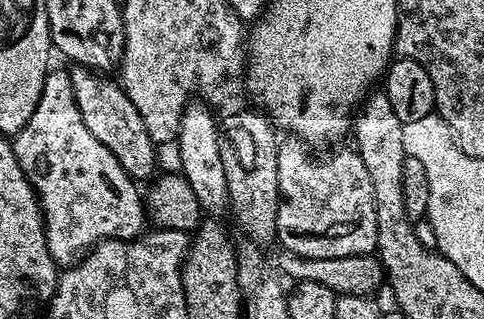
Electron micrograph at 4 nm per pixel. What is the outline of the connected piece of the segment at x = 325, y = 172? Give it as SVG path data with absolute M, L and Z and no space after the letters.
M289 138L278 145L277 242L285 250L309 259L371 254L378 246L374 186L357 150L334 149L331 155L317 159L310 155L307 144Z

